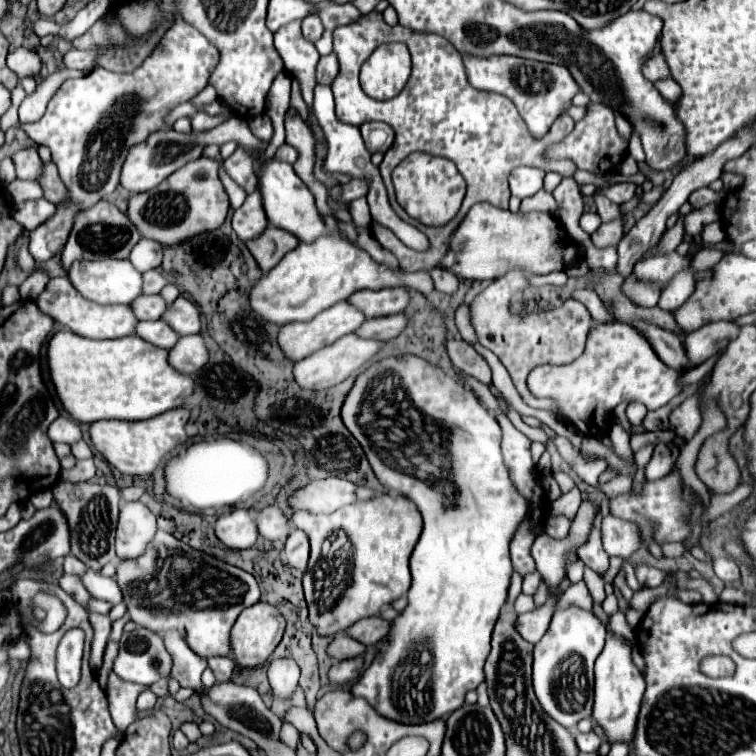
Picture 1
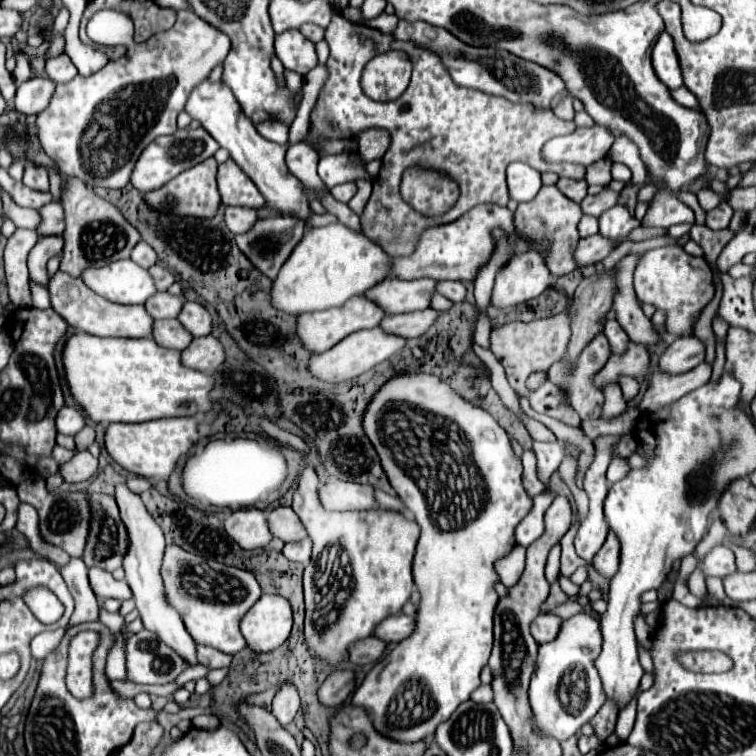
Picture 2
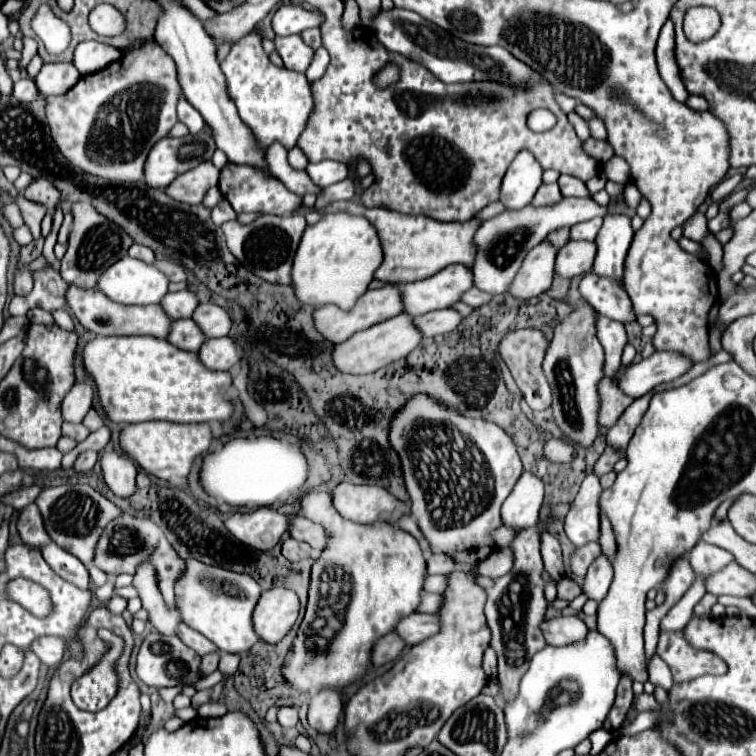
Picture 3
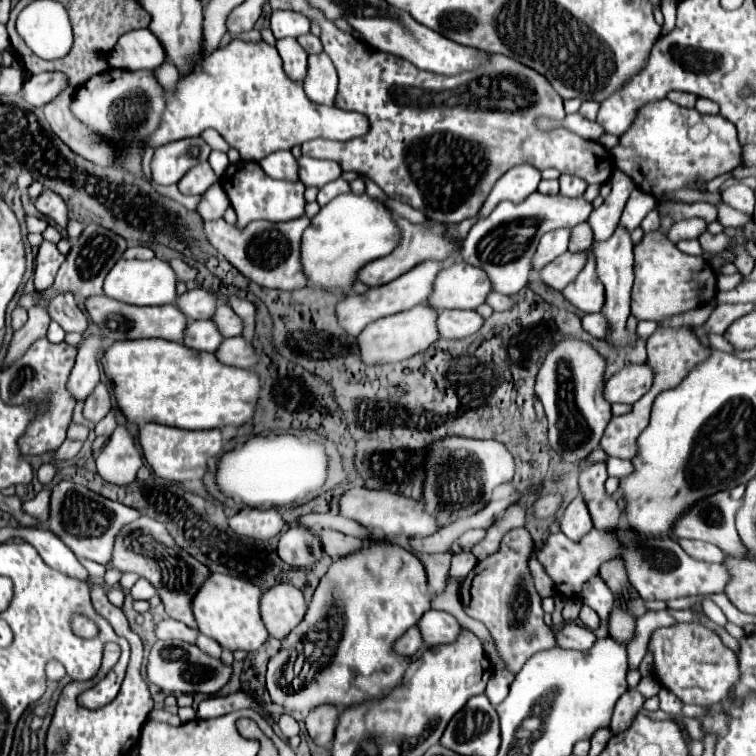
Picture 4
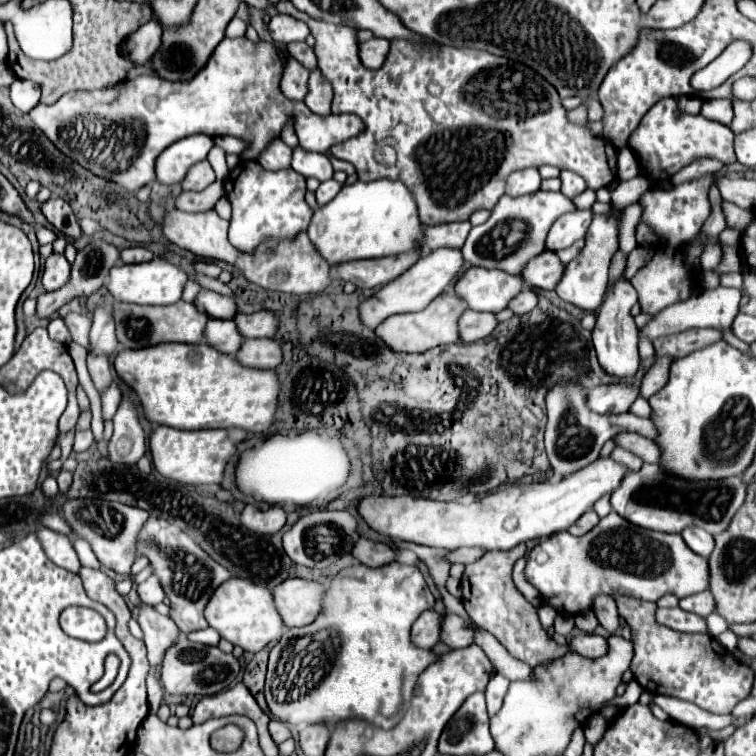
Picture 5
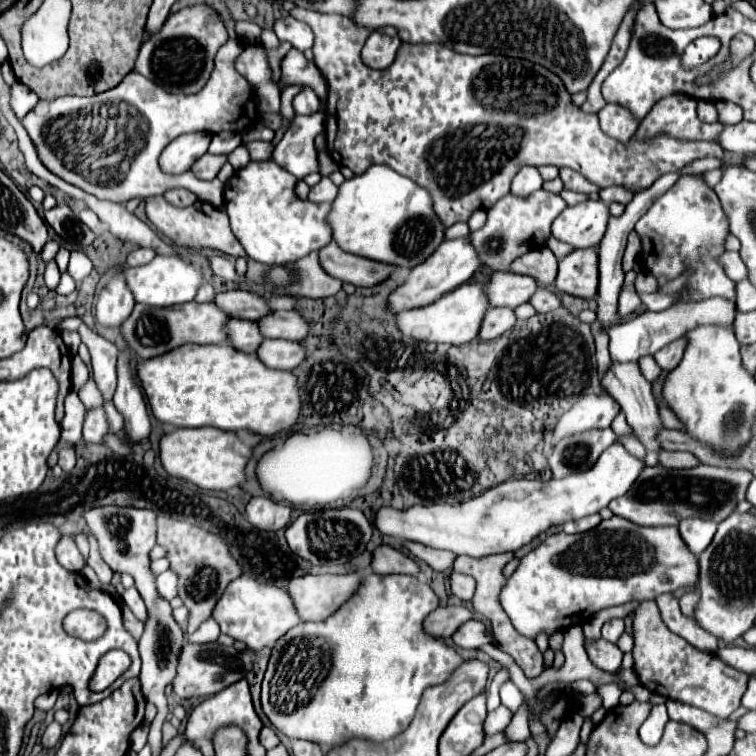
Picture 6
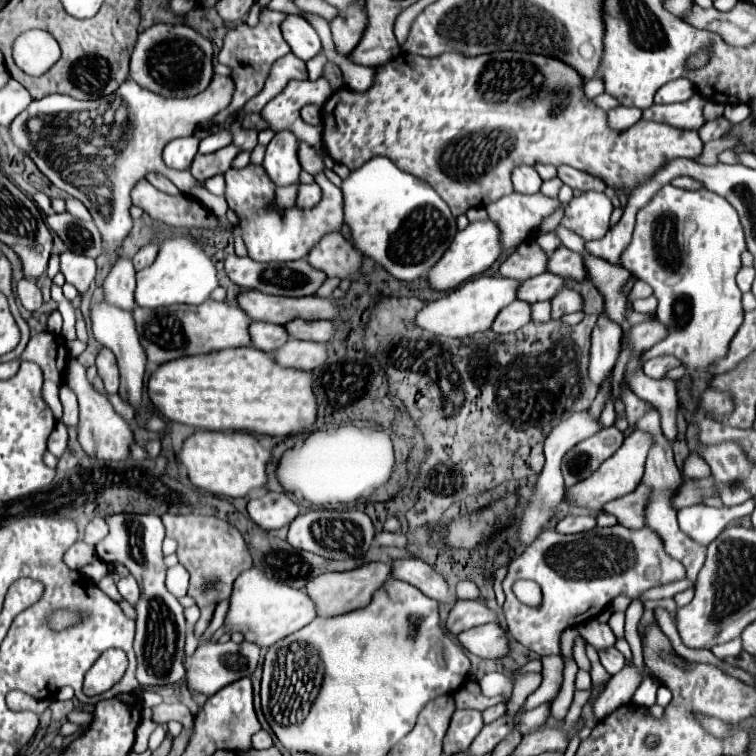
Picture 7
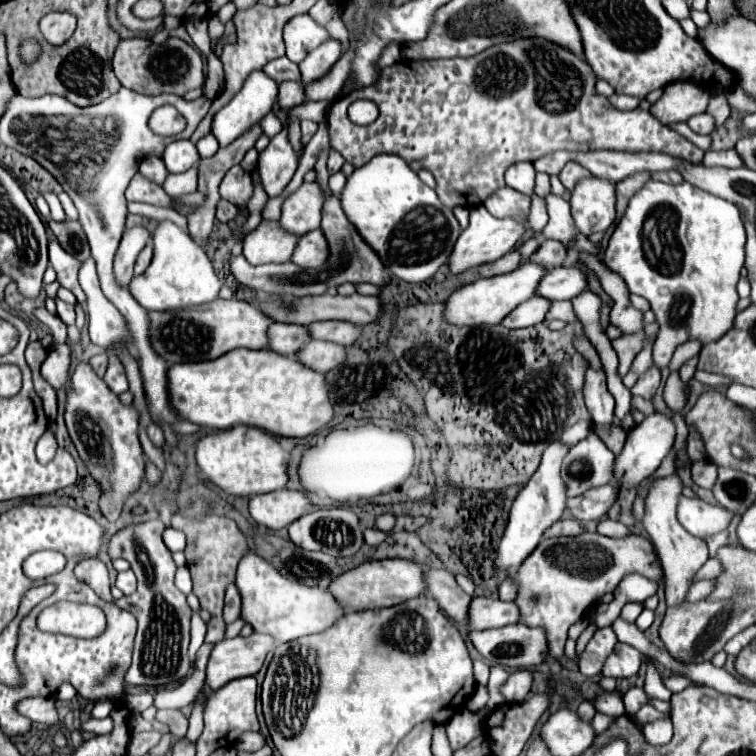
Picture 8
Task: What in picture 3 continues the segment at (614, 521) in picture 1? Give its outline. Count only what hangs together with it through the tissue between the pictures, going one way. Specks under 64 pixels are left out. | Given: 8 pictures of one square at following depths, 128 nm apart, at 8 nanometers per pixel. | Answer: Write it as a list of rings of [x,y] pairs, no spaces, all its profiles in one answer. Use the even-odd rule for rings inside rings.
[[[600,554],[590,564],[582,590],[584,590],[584,594],[588,594],[590,600],[602,602],[602,598],[606,596],[606,592],[610,588],[610,582],[612,582],[612,564],[606,562],[606,554]]]

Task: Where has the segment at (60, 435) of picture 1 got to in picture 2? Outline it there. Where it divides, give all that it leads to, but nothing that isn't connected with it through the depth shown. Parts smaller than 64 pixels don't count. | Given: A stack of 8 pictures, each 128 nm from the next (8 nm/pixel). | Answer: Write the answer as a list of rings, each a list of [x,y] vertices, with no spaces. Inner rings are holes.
[[[64,406],[56,418],[56,430],[66,436],[76,436],[86,426],[84,414],[78,406]]]

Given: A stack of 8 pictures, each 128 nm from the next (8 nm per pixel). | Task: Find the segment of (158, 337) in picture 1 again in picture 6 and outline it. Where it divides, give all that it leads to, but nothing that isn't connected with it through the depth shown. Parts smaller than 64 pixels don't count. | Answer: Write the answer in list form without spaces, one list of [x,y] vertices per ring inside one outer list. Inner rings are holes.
[[[232,318],[226,324],[226,334],[230,334],[230,346],[240,352],[246,352],[246,354],[254,354],[256,348],[260,346],[260,342],[264,340],[256,322],[238,320],[238,318]]]

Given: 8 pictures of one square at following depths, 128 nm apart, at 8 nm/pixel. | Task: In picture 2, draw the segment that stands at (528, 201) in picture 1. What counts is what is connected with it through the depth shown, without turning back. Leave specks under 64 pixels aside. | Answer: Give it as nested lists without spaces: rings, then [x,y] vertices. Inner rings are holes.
[[[542,186],[538,196],[534,196],[530,202],[518,204],[516,210],[516,230],[522,238],[528,242],[540,242],[540,240],[550,240],[550,250],[546,254],[546,266],[552,272],[554,278],[560,278],[576,268],[574,262],[574,246],[578,246],[578,230],[576,224],[582,218],[582,208],[580,204],[572,202],[570,198],[562,196],[562,192],[556,186]]]

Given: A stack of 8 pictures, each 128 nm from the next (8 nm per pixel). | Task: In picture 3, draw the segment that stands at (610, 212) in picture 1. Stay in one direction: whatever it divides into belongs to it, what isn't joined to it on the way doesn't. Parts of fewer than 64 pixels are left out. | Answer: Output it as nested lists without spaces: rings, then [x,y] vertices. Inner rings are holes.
[[[606,214],[604,224],[596,236],[598,254],[594,260],[594,272],[608,278],[622,278],[624,258],[628,254],[634,230],[630,218],[624,214]]]

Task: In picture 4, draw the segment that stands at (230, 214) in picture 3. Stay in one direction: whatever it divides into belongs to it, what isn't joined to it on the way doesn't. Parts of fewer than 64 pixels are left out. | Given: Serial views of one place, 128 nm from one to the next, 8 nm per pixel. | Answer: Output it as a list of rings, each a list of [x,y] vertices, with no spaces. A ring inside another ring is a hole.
[[[214,184],[210,190],[206,190],[206,194],[202,196],[202,202],[198,206],[198,212],[200,216],[208,222],[208,220],[214,220],[214,218],[222,218],[226,208],[230,206],[228,198],[226,198],[226,192],[222,190],[220,184]]]

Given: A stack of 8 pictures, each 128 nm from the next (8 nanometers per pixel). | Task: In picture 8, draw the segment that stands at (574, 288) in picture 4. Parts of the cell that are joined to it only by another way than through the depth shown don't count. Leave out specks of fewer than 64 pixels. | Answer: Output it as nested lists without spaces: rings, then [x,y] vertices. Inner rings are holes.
[[[542,240],[540,250],[532,254],[530,260],[538,262],[540,266],[546,266],[546,270],[558,268],[558,266],[564,266],[566,262],[566,248],[556,240]]]

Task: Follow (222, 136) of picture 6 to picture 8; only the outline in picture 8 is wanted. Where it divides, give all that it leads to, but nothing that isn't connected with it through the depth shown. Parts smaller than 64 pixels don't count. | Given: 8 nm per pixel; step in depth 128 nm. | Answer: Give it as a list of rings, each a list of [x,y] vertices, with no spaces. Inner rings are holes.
[[[208,134],[208,136],[204,136],[202,140],[198,140],[196,148],[198,148],[198,152],[200,152],[202,158],[210,158],[210,156],[214,156],[214,154],[218,152],[220,144],[218,144],[218,140],[214,138],[214,134]]]

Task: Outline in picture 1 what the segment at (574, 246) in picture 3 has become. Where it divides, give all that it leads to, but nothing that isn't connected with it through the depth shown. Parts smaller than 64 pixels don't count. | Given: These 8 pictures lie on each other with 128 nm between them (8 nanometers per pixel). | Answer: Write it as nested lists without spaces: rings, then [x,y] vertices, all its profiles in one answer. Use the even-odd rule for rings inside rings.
[[[618,218],[618,222],[604,222],[604,224],[600,224],[600,228],[592,234],[592,242],[598,248],[618,246],[622,236],[624,236],[624,218]]]

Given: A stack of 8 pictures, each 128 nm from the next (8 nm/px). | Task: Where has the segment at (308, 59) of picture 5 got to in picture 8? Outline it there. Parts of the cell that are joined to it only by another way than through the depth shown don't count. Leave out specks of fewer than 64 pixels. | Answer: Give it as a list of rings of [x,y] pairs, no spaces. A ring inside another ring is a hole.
[[[286,56],[268,62],[262,70],[264,70],[276,84],[280,84],[280,82],[284,82],[284,80],[300,80],[298,64],[290,62]]]

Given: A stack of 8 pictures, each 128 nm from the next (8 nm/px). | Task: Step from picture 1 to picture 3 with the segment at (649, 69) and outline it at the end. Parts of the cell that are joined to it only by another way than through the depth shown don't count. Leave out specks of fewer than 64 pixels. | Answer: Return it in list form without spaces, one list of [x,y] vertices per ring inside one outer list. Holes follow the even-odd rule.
[[[668,20],[662,30],[660,30],[660,38],[656,44],[656,60],[658,60],[658,70],[662,80],[666,82],[666,86],[670,88],[672,96],[678,102],[686,102],[688,98],[688,90],[680,78],[680,70],[676,64],[676,56],[674,56],[674,24]]]

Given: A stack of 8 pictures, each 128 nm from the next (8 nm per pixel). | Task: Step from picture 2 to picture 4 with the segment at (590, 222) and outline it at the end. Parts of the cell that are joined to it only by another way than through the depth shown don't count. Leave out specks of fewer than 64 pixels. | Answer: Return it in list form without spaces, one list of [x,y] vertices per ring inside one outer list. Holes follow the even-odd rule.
[[[584,222],[584,224],[578,224],[572,228],[572,234],[570,234],[570,244],[568,244],[568,250],[570,252],[580,252],[580,250],[586,250],[592,246],[592,230],[590,230],[590,224]]]

